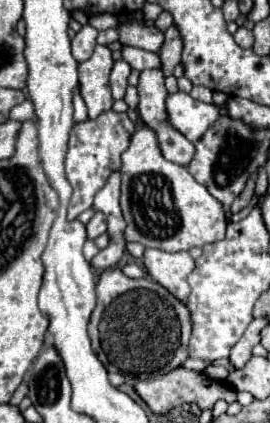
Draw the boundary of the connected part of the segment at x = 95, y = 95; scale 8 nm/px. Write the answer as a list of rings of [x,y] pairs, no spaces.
[[[97,44],[93,56],[79,64],[79,84],[81,96],[87,104],[89,118],[97,118],[101,112],[109,110],[113,104],[109,74],[113,68],[111,50],[107,46]]]

